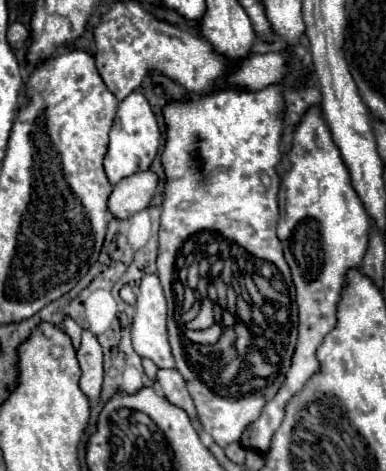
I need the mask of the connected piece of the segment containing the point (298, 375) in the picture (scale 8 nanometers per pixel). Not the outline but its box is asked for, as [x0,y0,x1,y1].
[240,108,370,454]

